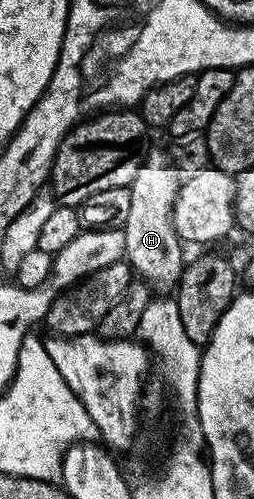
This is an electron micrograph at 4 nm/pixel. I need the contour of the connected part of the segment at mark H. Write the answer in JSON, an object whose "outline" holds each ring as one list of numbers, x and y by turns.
{"outline":[[150,151,139,166,133,183,129,185,131,210,127,213,125,234,125,260,130,269,157,294,169,294,181,281,181,272,187,263,181,239,175,234,173,207,181,189,182,173,173,164,170,153]]}

